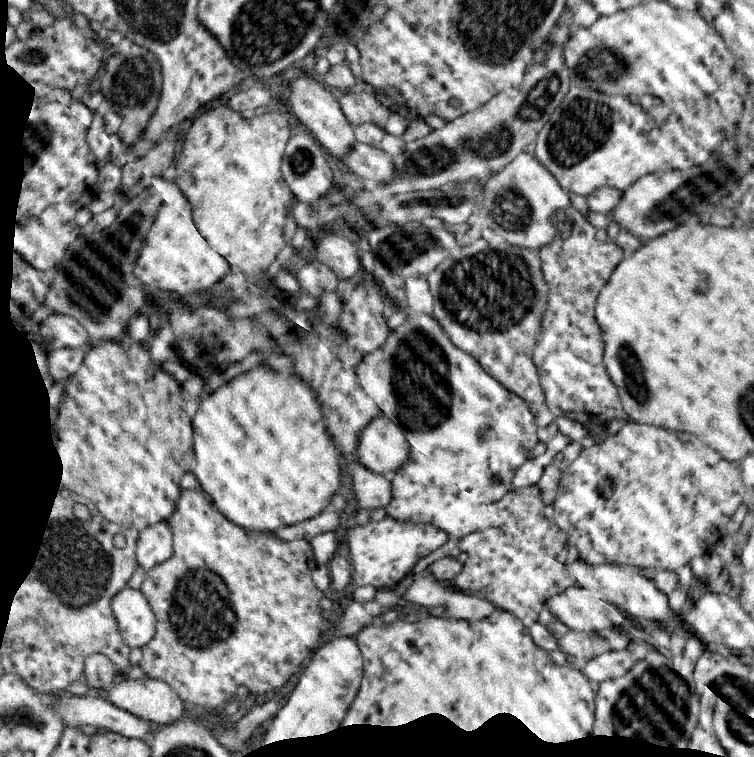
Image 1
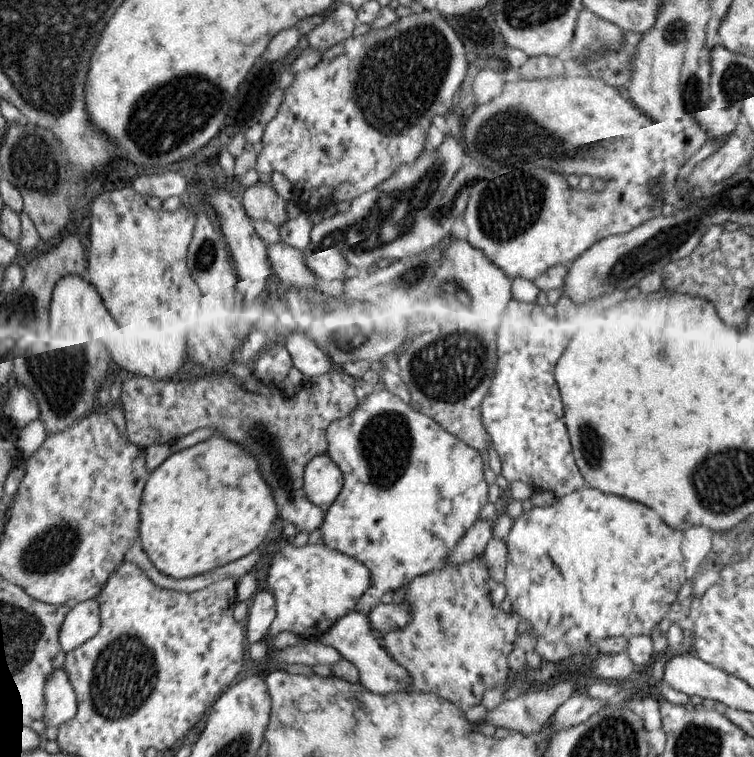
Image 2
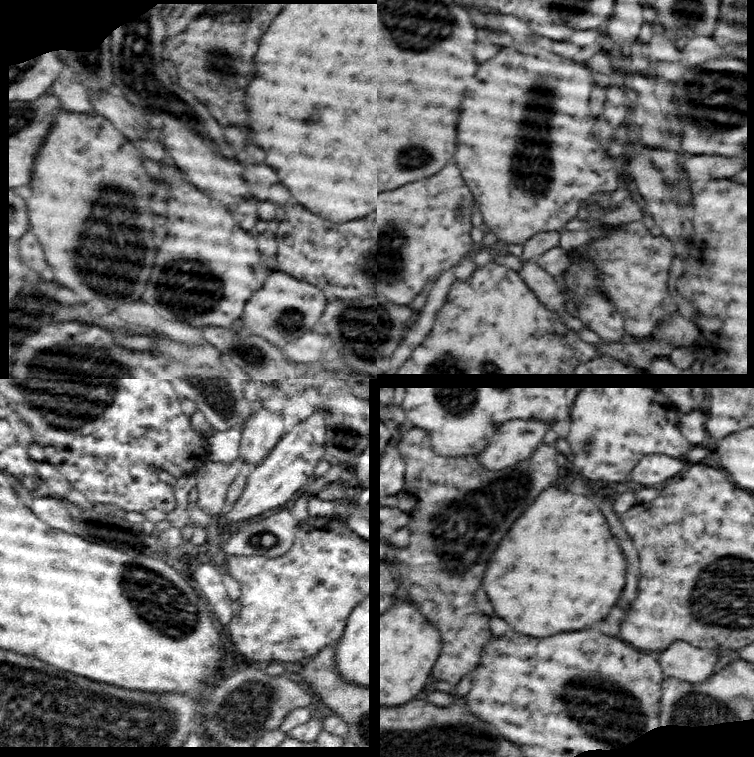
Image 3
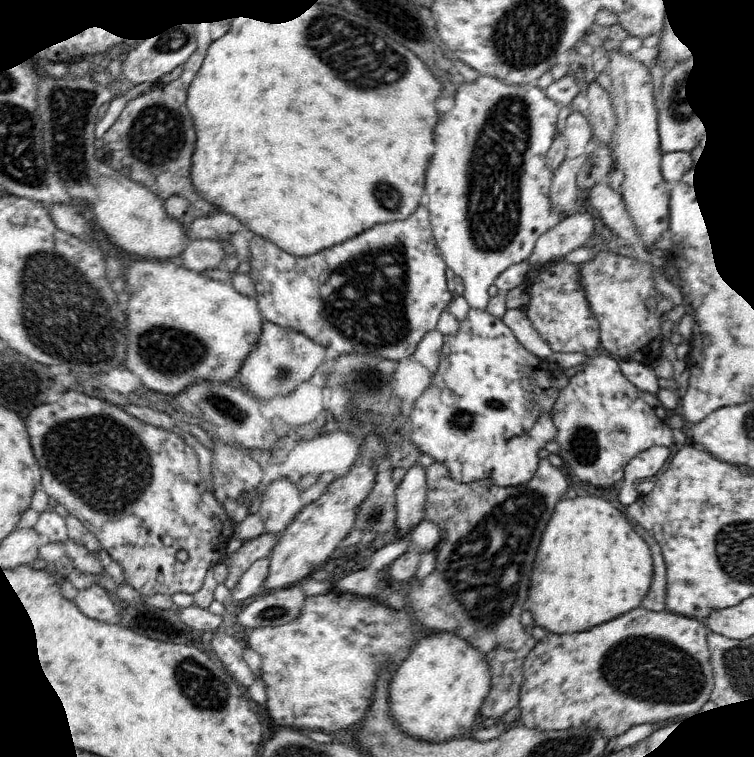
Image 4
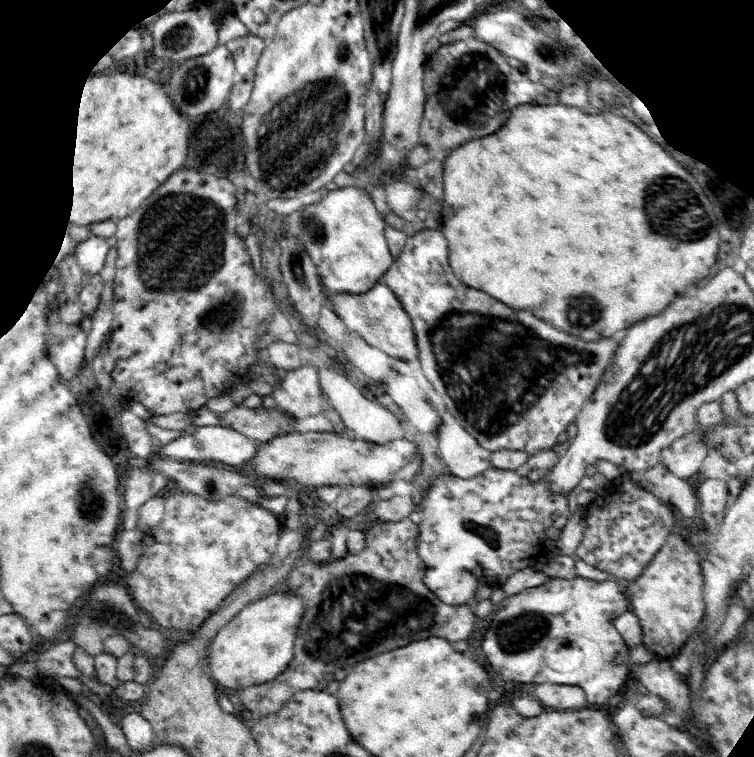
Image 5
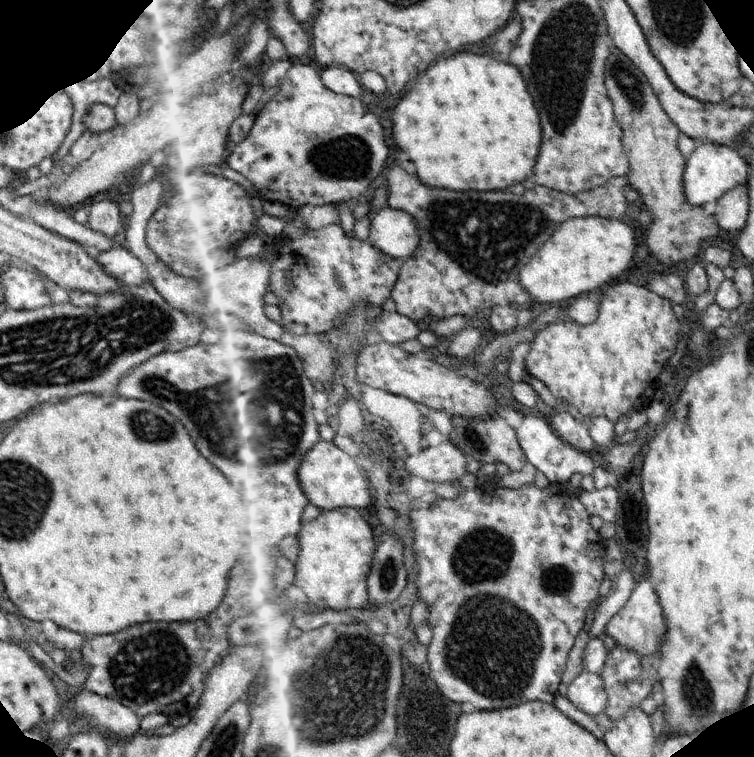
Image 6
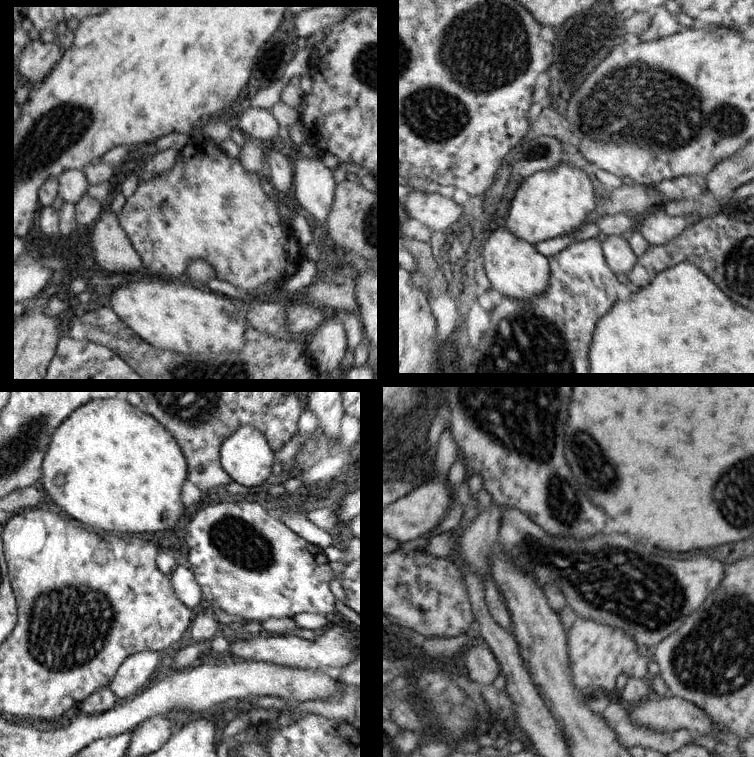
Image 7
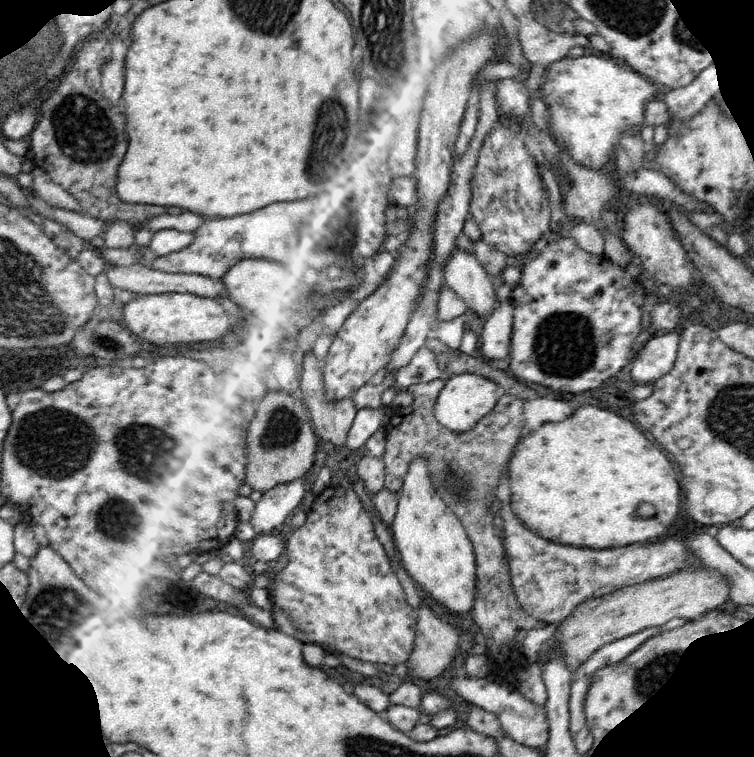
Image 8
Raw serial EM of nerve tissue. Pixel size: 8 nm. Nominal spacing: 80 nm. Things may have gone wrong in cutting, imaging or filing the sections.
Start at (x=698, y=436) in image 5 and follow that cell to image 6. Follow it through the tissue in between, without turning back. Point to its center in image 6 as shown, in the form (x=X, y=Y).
(x=119, y=262)

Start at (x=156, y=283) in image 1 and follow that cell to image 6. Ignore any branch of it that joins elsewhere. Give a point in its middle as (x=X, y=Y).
(x=584, y=253)

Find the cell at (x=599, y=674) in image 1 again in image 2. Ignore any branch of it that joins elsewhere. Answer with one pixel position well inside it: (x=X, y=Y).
(x=575, y=711)

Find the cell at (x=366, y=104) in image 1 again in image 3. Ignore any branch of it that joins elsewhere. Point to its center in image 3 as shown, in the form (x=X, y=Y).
(x=212, y=482)

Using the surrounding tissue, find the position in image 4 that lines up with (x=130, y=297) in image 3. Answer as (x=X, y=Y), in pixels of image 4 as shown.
(x=109, y=368)

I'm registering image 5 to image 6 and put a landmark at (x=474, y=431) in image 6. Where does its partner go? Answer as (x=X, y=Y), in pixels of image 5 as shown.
(x=296, y=426)

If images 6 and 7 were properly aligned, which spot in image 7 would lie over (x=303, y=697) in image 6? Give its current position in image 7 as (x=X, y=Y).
(x=655, y=131)

